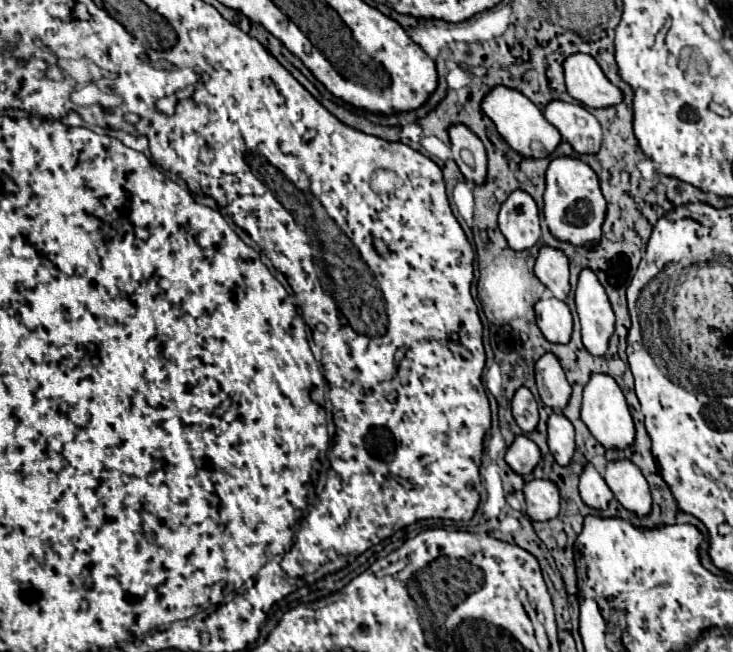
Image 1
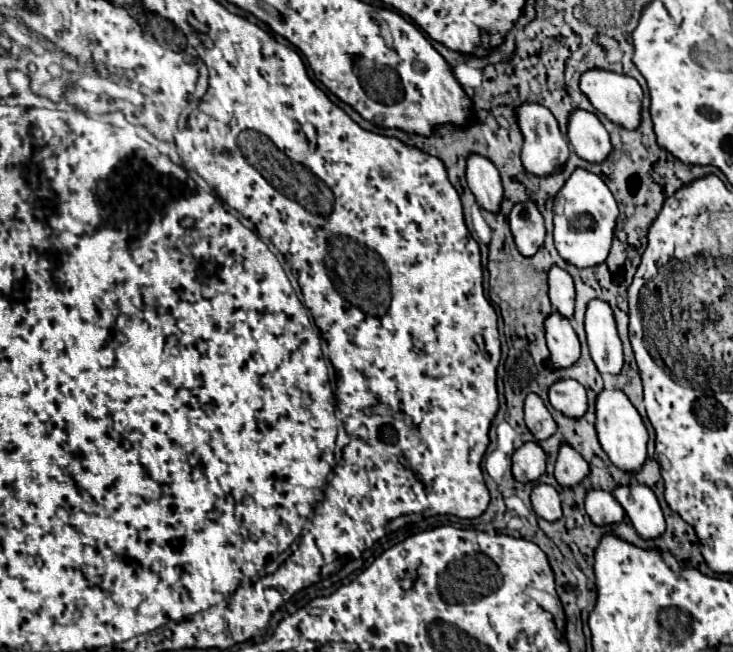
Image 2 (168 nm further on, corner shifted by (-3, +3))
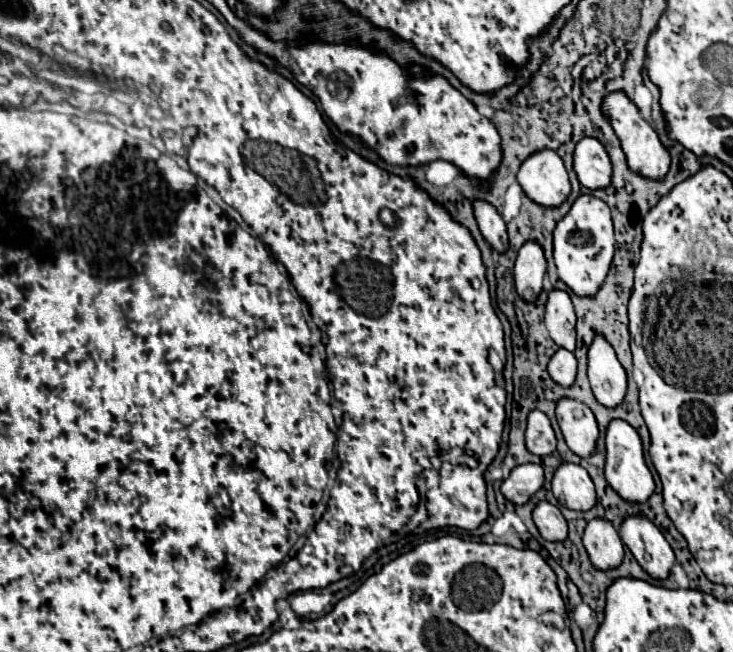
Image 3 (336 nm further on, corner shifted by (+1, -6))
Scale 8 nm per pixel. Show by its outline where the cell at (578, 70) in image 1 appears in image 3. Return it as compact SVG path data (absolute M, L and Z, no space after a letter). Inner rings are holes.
M622 90L608 92L602 98L602 114L608 118L608 122L614 128L618 140L622 142L622 150L624 150L624 154L628 158L628 166L634 172L642 174L642 176L662 180L662 176L668 172L668 166L670 166L668 150L658 140L658 134L654 132L654 128L640 116L636 104L626 96L626 92L622 92Z

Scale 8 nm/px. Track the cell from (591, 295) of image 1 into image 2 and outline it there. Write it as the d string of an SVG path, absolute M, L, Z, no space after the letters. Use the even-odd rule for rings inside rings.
M596 299L588 303L586 335L596 369L602 375L604 373L618 375L624 367L624 355L622 355L622 341L616 333L614 315L608 303Z

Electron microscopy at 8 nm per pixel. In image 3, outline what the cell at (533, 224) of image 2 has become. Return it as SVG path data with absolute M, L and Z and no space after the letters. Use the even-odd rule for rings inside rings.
M524 242L524 246L518 250L516 266L514 266L514 280L518 294L532 302L542 290L542 278L546 276L546 258L538 242Z

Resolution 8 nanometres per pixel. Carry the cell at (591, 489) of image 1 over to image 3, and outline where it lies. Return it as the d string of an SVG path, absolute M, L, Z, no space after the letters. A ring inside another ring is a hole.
M592 518L582 540L592 564L600 570L616 568L624 558L624 546L618 530L612 526L612 522L604 522L604 518Z

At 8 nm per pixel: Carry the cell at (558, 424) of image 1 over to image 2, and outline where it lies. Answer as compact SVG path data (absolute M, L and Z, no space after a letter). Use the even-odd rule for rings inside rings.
M562 445L558 459L556 459L556 469L554 469L556 481L562 487L576 487L588 475L590 475L590 467L584 461L584 457L580 453L576 453L570 445Z

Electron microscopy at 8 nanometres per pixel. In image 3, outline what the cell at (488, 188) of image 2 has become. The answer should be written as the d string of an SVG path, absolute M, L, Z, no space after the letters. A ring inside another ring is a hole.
M476 200L474 204L474 216L480 226L482 236L492 244L496 252L504 252L508 248L508 234L506 234L506 222L498 214L496 206L484 200Z

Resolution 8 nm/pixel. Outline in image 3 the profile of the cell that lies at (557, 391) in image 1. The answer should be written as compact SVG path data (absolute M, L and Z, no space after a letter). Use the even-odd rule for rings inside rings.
M560 398L556 404L556 420L568 448L578 456L590 456L598 440L598 424L592 410L578 400Z

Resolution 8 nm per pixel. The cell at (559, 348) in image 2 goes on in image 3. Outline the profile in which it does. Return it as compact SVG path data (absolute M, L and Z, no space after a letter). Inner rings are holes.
M558 348L548 362L548 374L560 386L570 386L576 378L576 356L570 350Z

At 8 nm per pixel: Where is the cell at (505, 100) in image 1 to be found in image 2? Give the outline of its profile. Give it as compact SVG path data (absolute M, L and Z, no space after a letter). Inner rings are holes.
M524 103L524 105L520 105L520 109L516 113L518 113L518 125L524 135L524 149L522 149L524 169L536 177L550 177L550 175L558 173L564 167L564 163L568 161L570 147L568 147L566 137L560 133L560 127L558 127L558 121L554 119L554 115L538 103Z

